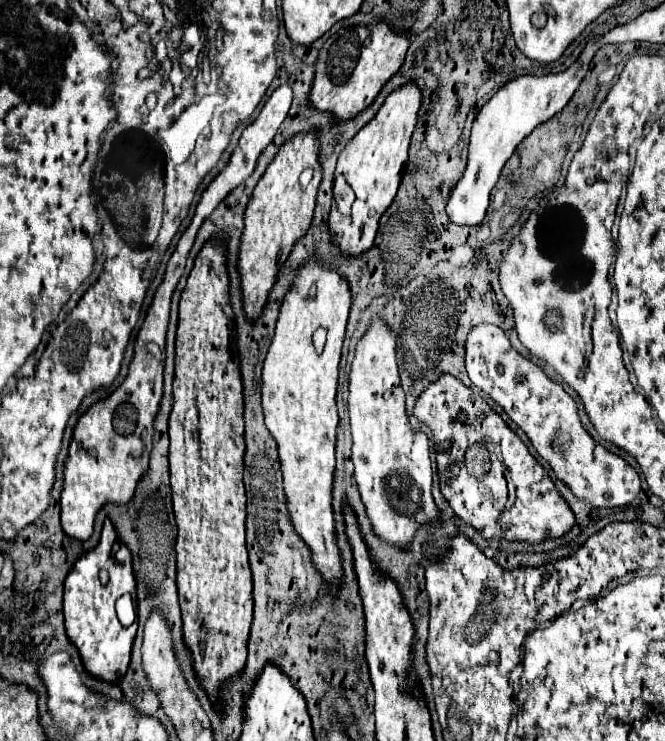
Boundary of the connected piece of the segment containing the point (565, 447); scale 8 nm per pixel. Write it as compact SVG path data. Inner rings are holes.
M478 324L478 326L474 326L470 330L468 340L466 340L466 370L468 370L468 376L470 376L472 384L504 408L504 412L530 438L530 442L534 444L536 452L552 466L554 474L562 482L566 482L570 486L570 490L578 498L590 502L596 508L612 508L612 510L618 510L618 508L628 506L640 494L640 476L638 476L638 472L628 462L624 462L620 456L616 456L616 454L600 448L592 440L592 436L580 424L578 410L576 410L576 402L570 398L570 394L566 394L562 386L554 384L542 372L542 368L538 368L528 358L524 358L522 354L518 354L512 348L512 344L506 338L506 334L498 326L494 326L494 324Z

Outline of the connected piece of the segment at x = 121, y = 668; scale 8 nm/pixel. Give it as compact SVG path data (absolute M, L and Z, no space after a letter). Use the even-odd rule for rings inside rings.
M108 518L96 548L78 558L64 582L64 616L68 638L78 646L86 670L102 680L120 682L130 664L136 630L126 630L116 616L116 600L124 594L136 596L136 578L130 548L118 538Z

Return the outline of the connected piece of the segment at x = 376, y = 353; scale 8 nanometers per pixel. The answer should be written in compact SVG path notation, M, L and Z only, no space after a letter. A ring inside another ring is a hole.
M378 316L372 318L366 334L356 344L350 370L348 412L354 442L354 474L374 532L388 542L406 546L422 522L438 518L438 508L430 492L432 468L428 438L412 428L406 416L406 396L396 364L396 334Z

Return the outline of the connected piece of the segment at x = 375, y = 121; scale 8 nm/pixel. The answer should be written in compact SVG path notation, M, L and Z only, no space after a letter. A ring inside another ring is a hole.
M410 80L408 84L390 92L376 116L344 146L338 158L336 176L344 176L344 180L352 188L354 204L348 216L342 216L340 212L330 214L330 230L334 234L334 240L346 254L354 256L372 248L378 230L378 220L392 204L396 190L402 182L404 170L408 166L408 146L418 126L422 102L422 86L416 80Z

